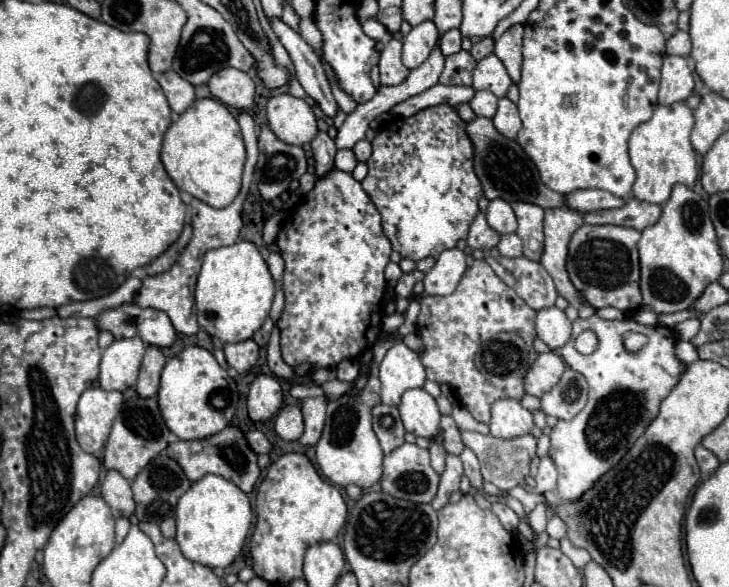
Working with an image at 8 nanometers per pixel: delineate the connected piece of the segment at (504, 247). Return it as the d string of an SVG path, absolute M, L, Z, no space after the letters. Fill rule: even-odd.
M516 233L502 235L500 243L498 243L498 251L504 257L518 257L518 255L522 255L522 239Z

